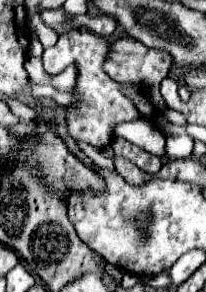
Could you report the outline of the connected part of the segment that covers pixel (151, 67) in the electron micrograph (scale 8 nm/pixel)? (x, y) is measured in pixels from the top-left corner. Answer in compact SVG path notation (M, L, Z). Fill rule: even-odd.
M121 37L113 41L113 53L105 63L105 73L119 83L137 83L145 85L145 93L153 103L161 103L159 83L167 77L173 57L133 41L131 37Z

